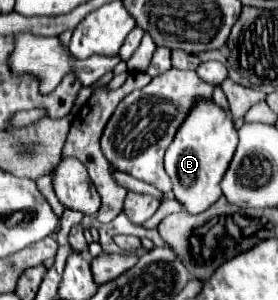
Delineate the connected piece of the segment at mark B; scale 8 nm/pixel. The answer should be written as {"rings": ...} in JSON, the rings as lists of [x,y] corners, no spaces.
{"rings":[[[198,100],[194,110],[188,114],[186,122],[178,130],[174,142],[166,150],[164,158],[164,168],[172,180],[174,198],[182,204],[184,212],[200,214],[222,196],[220,180],[224,178],[226,168],[230,166],[236,144],[238,134],[232,118],[214,102]]]}

